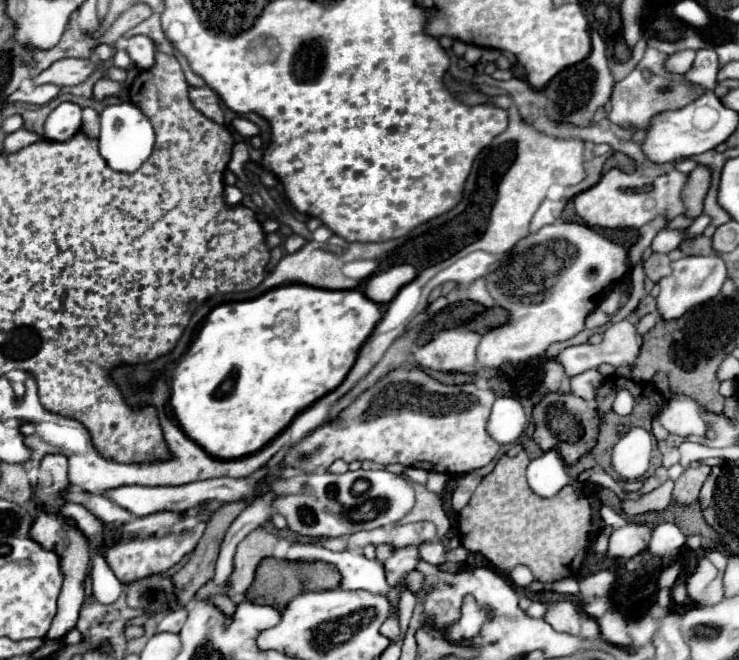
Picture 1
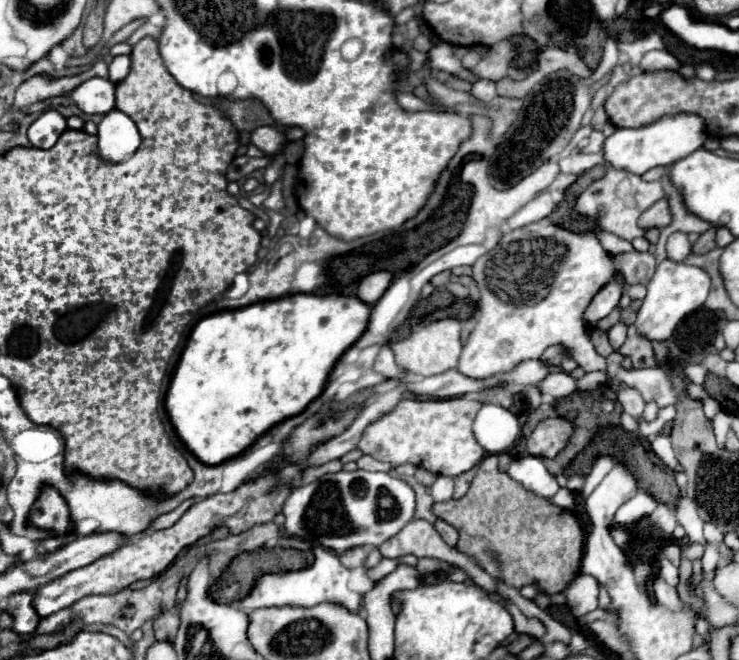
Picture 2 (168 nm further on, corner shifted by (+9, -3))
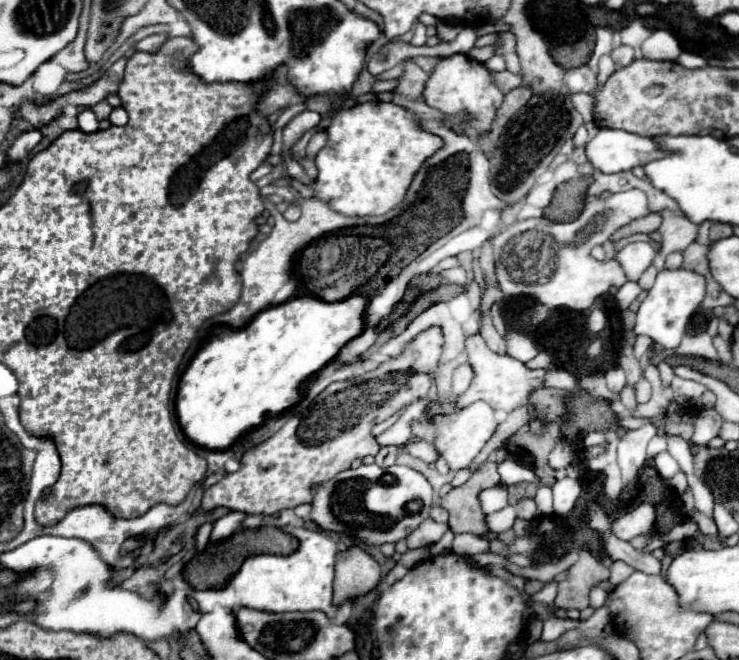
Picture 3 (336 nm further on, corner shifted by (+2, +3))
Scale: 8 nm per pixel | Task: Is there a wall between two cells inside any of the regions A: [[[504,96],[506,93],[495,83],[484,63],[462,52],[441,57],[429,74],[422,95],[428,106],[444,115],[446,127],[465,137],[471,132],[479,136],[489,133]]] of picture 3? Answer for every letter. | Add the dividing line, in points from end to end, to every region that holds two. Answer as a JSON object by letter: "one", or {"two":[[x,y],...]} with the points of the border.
{"A":"one"}

